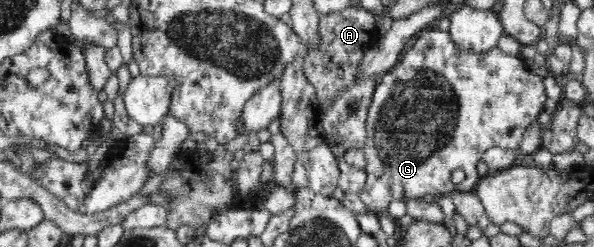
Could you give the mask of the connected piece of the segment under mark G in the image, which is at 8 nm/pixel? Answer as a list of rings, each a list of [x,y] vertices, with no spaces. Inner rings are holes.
[[[435,26],[414,35],[403,47],[394,67],[379,78],[371,99],[364,147],[367,179],[359,193],[368,211],[378,215],[387,213],[392,200],[405,201],[438,193],[448,196],[453,191],[470,192],[482,178],[478,175],[478,163],[488,148],[517,149],[526,129],[538,121],[548,101],[544,78],[530,73],[524,62],[522,57],[518,59],[518,56],[502,53],[497,45],[485,52],[464,51],[457,47],[448,32]],[[454,169],[462,169],[466,174],[461,183],[450,180]]]

